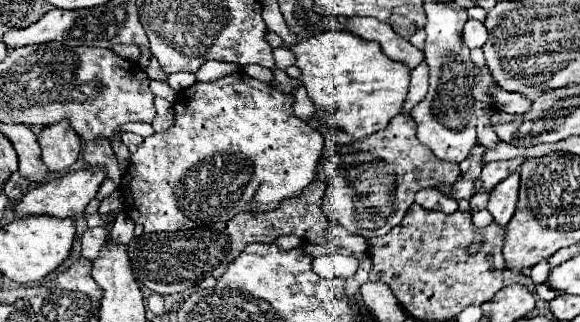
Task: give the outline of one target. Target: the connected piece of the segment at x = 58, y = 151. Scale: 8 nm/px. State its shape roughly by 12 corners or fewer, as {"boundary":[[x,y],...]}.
{"boundary":[[66,120],[38,134],[50,172],[70,168],[82,150],[80,136]]}

